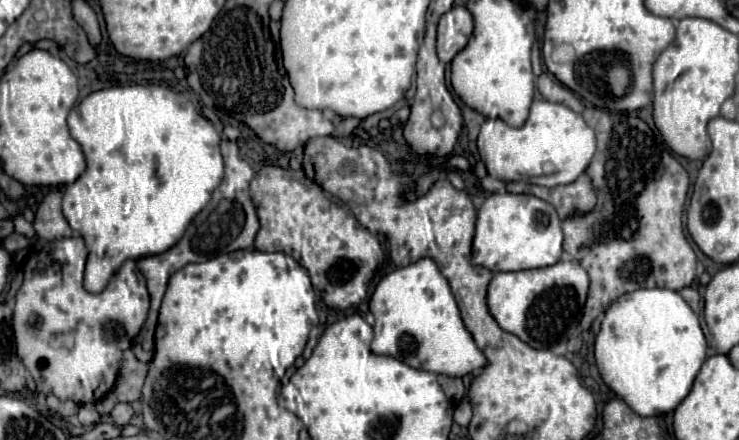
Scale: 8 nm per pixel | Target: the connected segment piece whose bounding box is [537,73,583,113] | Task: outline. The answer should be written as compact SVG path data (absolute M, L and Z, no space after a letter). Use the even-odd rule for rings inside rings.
M543 73L539 79L537 79L537 89L539 93L547 99L547 101L553 101L553 103L563 103L571 109L575 109L577 113L583 111L583 105L579 101L579 97L571 91L571 89L565 89L553 75L549 73Z

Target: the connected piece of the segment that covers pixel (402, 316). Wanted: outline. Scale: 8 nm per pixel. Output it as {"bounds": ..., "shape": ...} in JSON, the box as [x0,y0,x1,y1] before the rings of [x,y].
{"bounds":[369,257,487,377],"shape":[[[429,257],[385,275],[371,295],[369,309],[375,317],[371,349],[379,355],[391,355],[415,369],[427,369],[451,377],[463,377],[487,363],[461,321],[449,281]]]}

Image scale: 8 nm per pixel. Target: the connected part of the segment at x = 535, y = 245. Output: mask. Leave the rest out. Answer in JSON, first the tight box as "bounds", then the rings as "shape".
{"bounds":[473,193,563,273],"shape":[[[493,193],[477,211],[477,227],[473,239],[475,265],[487,267],[493,273],[521,271],[555,265],[563,253],[563,227],[553,205],[535,195]]]}

